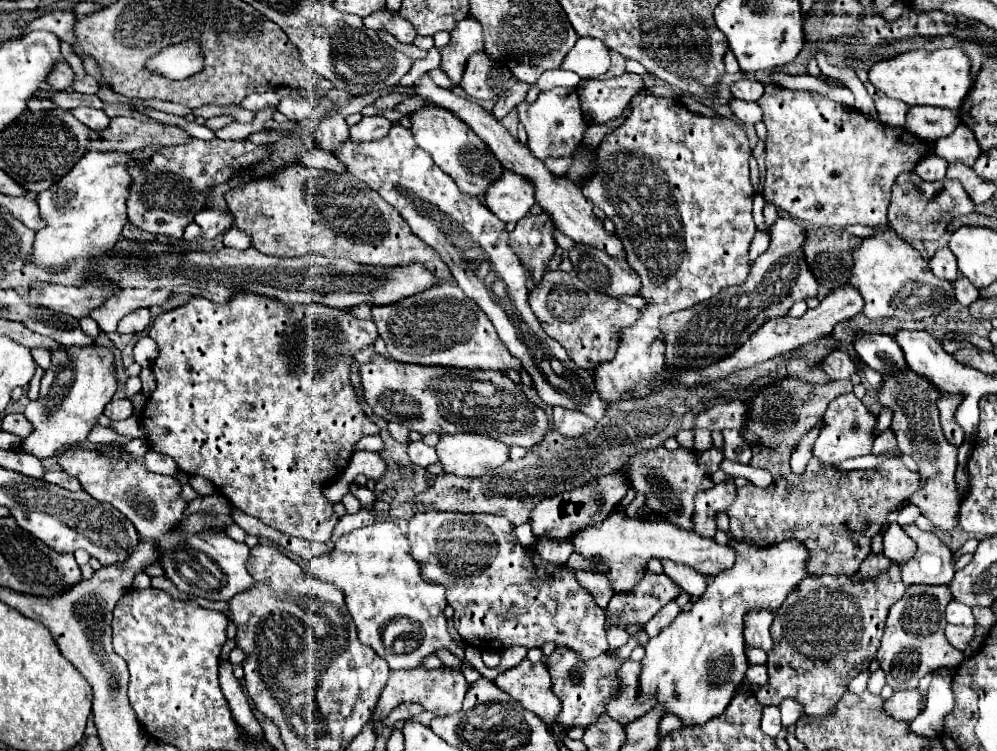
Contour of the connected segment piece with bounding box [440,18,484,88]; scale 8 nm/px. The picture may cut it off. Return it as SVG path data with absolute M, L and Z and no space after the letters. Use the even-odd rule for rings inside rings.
M464 18L456 26L456 30L450 32L450 44L440 50L440 54L442 54L440 68L450 78L452 88L460 84L466 60L472 54L482 52L482 46L484 46L482 44L482 32L474 20Z

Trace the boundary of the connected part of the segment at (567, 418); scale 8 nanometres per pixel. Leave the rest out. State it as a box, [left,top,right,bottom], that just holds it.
[550,408,596,438]

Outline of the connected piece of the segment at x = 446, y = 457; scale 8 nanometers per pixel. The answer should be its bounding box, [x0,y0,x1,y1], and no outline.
[436,434,508,478]

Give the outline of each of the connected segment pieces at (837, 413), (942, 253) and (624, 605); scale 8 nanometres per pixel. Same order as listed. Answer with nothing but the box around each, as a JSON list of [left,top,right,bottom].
[[812,394,874,464],[930,246,958,282],[606,572,680,626]]

